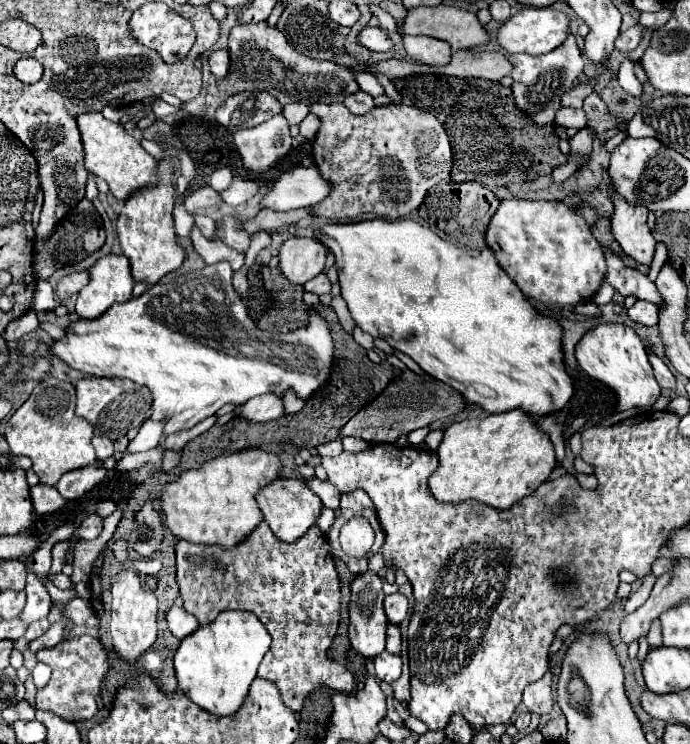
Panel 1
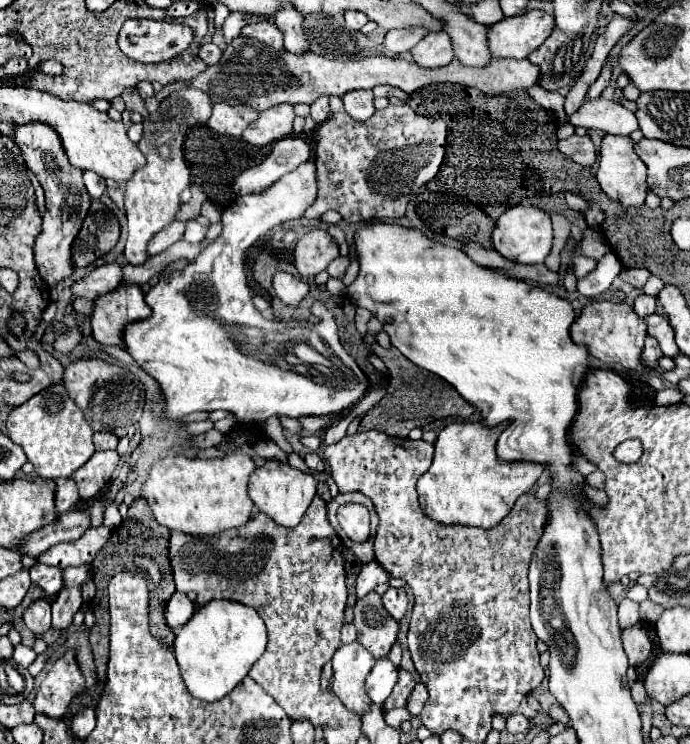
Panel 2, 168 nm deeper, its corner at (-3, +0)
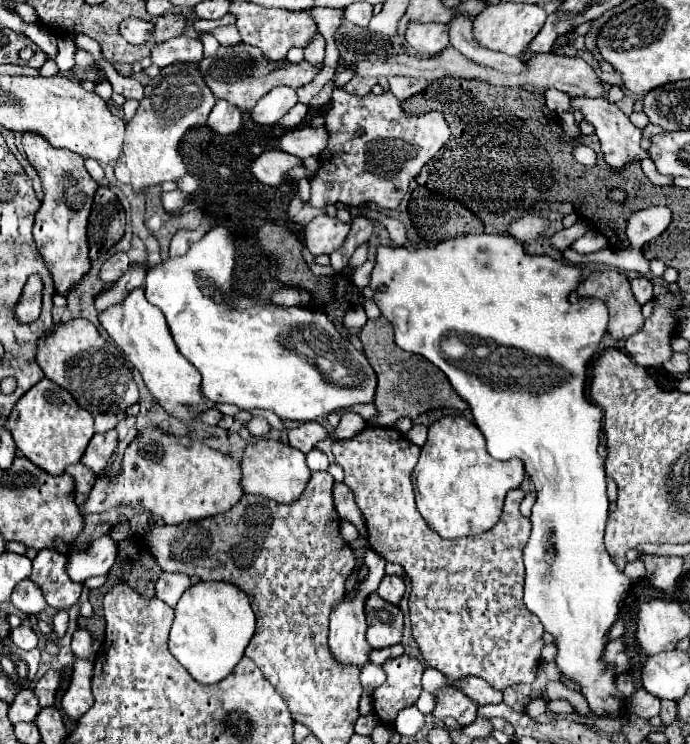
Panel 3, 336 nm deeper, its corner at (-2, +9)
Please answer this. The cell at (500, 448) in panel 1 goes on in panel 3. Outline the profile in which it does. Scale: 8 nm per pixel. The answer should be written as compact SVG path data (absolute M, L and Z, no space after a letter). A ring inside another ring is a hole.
M444 416L428 428L428 440L412 472L416 506L428 526L442 538L476 536L490 530L500 520L506 492L520 486L522 478L522 462L494 460L486 452L478 426L462 416Z

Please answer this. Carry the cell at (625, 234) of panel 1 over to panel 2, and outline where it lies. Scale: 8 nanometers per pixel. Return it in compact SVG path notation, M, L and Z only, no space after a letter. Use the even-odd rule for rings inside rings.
M605 135L603 137L597 181L599 181L601 189L603 189L603 193L607 193L607 197L611 197L613 201L619 201L623 205L623 209L629 209L629 207L637 209L637 207L645 205L645 197L647 197L647 183L645 183L647 181L647 167L635 155L633 141L629 137L619 137L619 135Z

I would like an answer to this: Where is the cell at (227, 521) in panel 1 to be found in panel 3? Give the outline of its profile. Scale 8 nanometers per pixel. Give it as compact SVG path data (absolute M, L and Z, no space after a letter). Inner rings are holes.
M146 424L128 444L120 472L116 476L100 476L94 484L82 514L106 512L114 506L130 506L152 516L160 516L167 525L184 520L200 520L230 510L242 498L240 464L232 456L224 456L198 440L172 436L158 424Z

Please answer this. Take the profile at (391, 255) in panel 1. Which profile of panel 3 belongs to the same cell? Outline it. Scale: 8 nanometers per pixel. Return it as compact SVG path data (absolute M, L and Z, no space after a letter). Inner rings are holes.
M488 234L456 236L456 238L440 242L436 248L422 248L422 250L380 246L376 252L376 266L372 270L372 280L370 280L370 288L374 292L374 302L378 304L380 312L394 326L396 344L406 352L422 354L424 358L428 358L432 364L436 364L448 376L456 394L468 402L472 416L476 420L476 426L480 428L480 432L486 438L488 454L496 460L520 458L524 462L526 474L534 482L534 488L538 494L538 500L536 500L536 504L532 508L532 516L530 516L532 534L530 534L530 540L524 548L524 564L526 564L524 604L532 614L536 614L540 618L546 632L550 632L556 638L556 644L558 644L556 664L558 664L560 672L564 676L570 676L570 680L574 680L582 686L582 694L586 696L586 700L588 700L590 708L594 708L594 712L598 712L600 716L618 718L622 704L624 704L624 696L616 688L614 670L606 662L602 662L602 654L604 654L604 646L606 646L604 636L610 630L610 626L616 622L616 616L620 612L620 604L626 598L626 592L630 588L630 578L618 570L618 566L614 564L614 560L610 558L610 554L604 548L604 526L606 526L606 518L608 518L606 472L604 472L604 458L600 458L596 452L598 442L600 442L600 432L602 432L602 410L600 410L600 406L588 402L584 396L588 360L598 352L598 344L604 338L604 334L608 332L608 308L606 308L604 300L594 298L594 296L586 296L578 302L568 302L568 296L572 290L576 290L576 286L578 286L578 268L576 266L560 264L558 260L554 260L552 256L546 256L546 254L530 254L524 250L524 244L520 244L514 238L508 238L508 236L488 238ZM454 336L464 340L464 344L460 342L456 352L444 350L442 342L446 344L446 340L450 340Z

